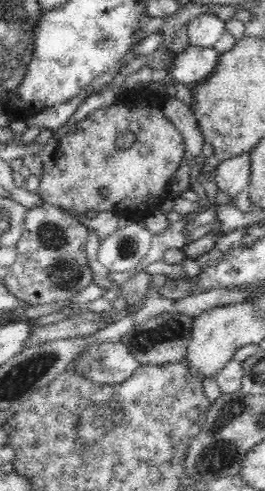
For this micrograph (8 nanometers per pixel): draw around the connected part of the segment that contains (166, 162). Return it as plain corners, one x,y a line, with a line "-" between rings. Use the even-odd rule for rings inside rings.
145,87
139,90
139,99
136,102
121,98
118,102
92,111
86,118
77,122
58,141
54,157
56,164
49,173
40,179
39,196
44,203
69,210
73,214
86,214
89,210
110,211
119,217
134,219
143,217
154,211
154,206
162,205
170,198
168,182
174,178
186,150
184,137
181,132
164,116
164,97
147,91
-
130,130
135,134
135,141
130,148
118,148
116,140
122,132
-
102,189
108,189
108,194
103,195

